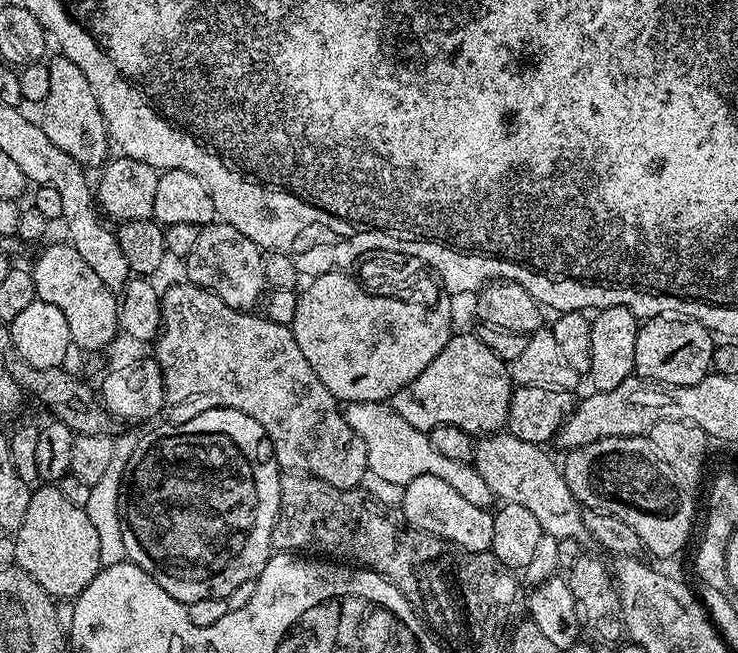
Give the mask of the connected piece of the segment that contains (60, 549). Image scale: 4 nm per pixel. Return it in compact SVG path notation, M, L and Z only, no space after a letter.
M40 486L29 495L26 518L16 535L14 564L53 598L79 596L100 573L98 534L84 509L68 501L59 486Z

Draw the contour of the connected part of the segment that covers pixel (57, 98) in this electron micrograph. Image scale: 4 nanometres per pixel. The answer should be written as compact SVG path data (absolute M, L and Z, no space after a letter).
M56 54L53 60L47 61L50 72L50 90L42 97L44 120L42 127L46 137L59 149L66 151L85 169L99 169L109 159L110 137L108 127L98 106L98 98L94 98L94 90L90 90L90 82L86 82L86 74L70 62L63 54Z

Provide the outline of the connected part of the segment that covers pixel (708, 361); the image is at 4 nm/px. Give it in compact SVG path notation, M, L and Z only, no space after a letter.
M671 315L653 316L640 324L638 338L634 342L635 375L643 380L656 380L659 384L673 384L674 386L690 386L702 377L709 375L712 367L712 350L714 347L713 333L709 332L697 320L687 318L673 318Z

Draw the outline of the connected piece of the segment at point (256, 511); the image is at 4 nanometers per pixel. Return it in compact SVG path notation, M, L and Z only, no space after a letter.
M215 408L206 410L194 418L190 418L181 424L168 424L164 428L156 428L153 432L142 435L136 441L134 454L130 454L130 462L126 462L126 470L122 474L120 483L120 521L122 522L122 542L126 542L126 557L131 563L137 564L166 594L182 605L202 602L202 598L225 599L232 590L243 583L255 580L262 574L266 562L273 556L272 531L276 528L276 520L280 516L280 477L282 469L276 463L272 440L250 418L250 414L242 414L242 410L230 410L229 408Z

